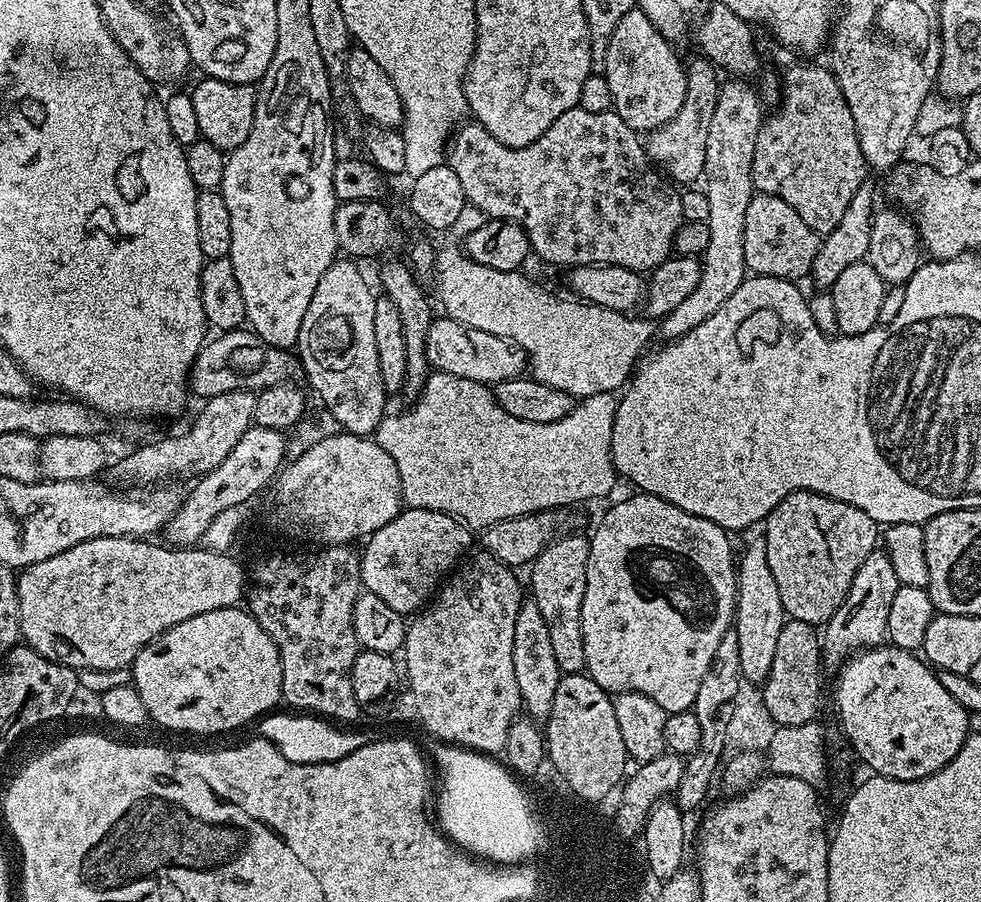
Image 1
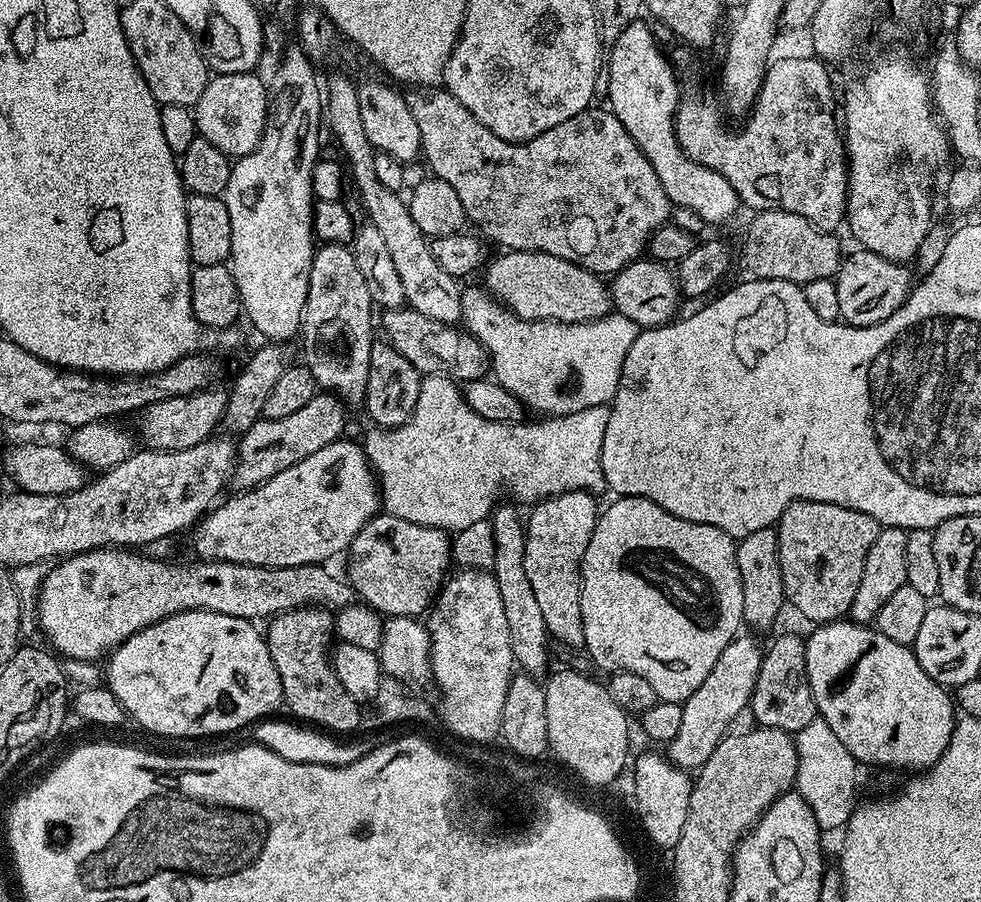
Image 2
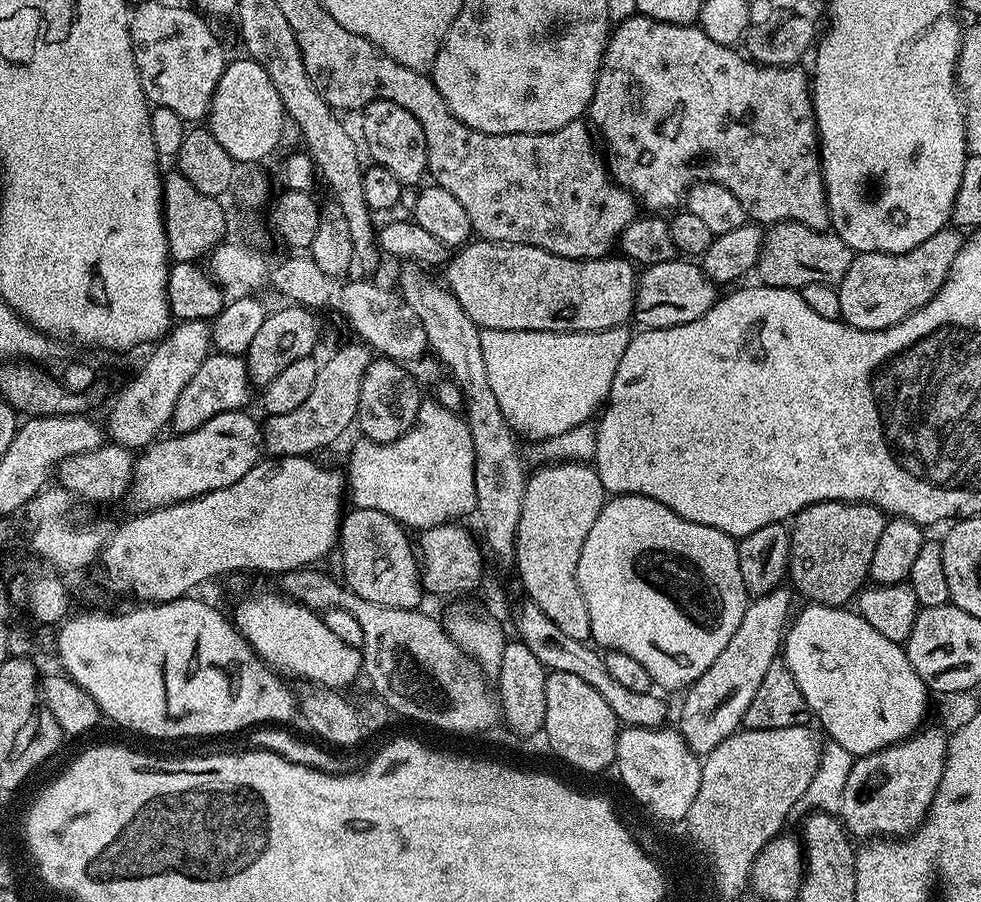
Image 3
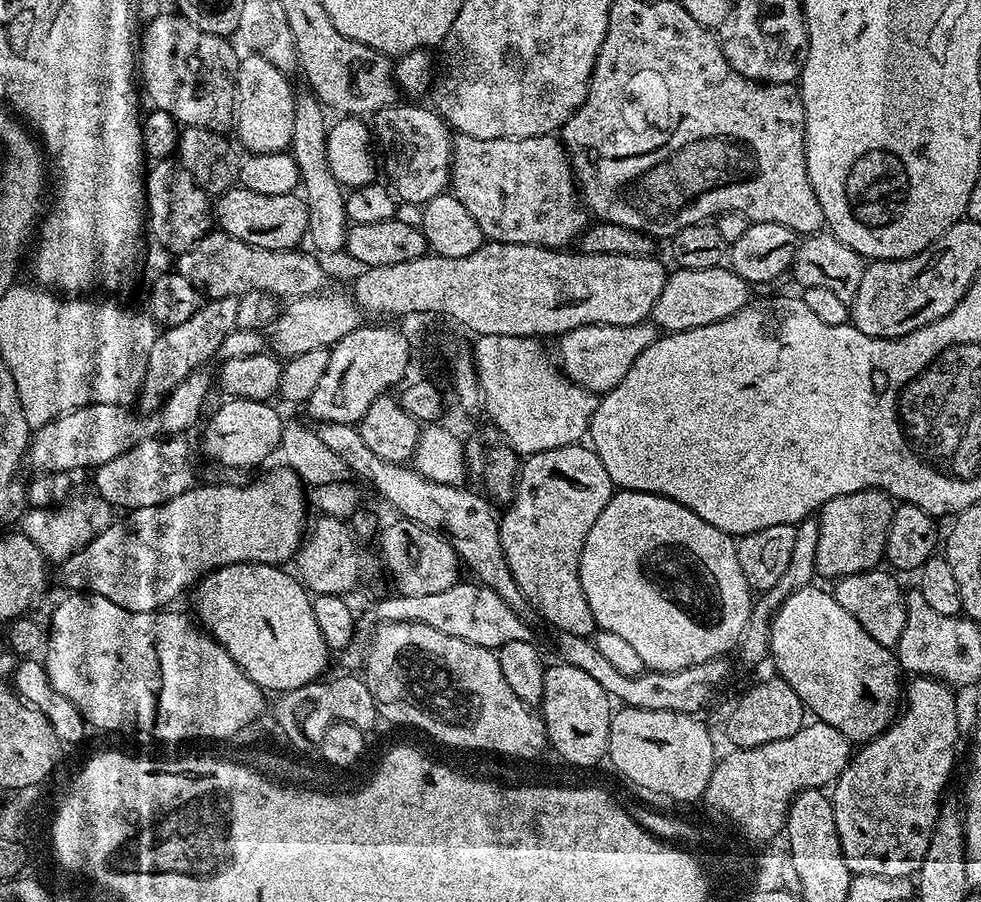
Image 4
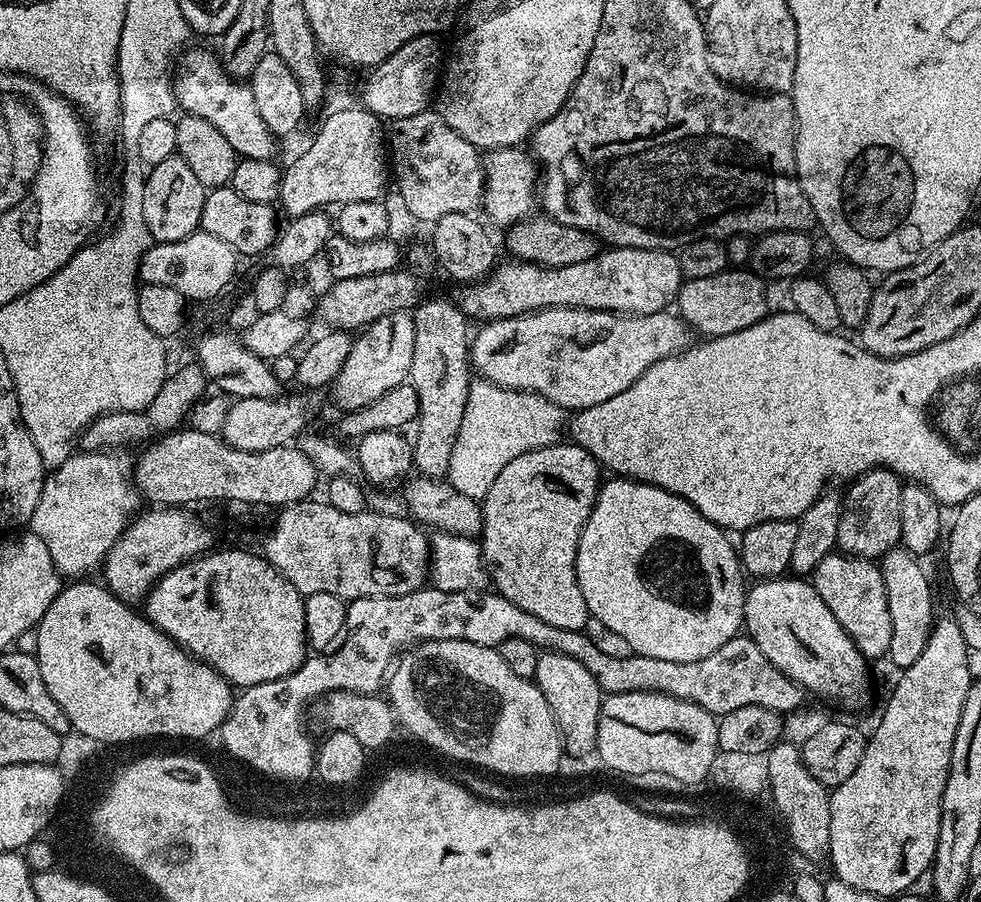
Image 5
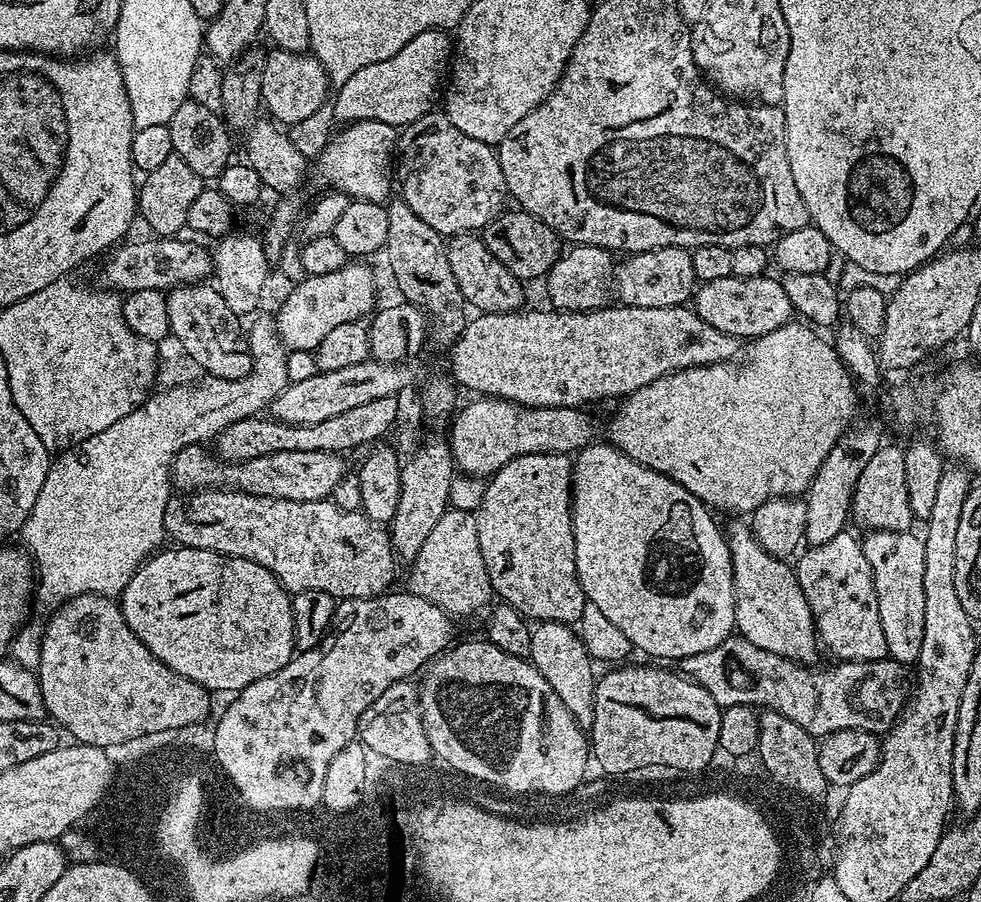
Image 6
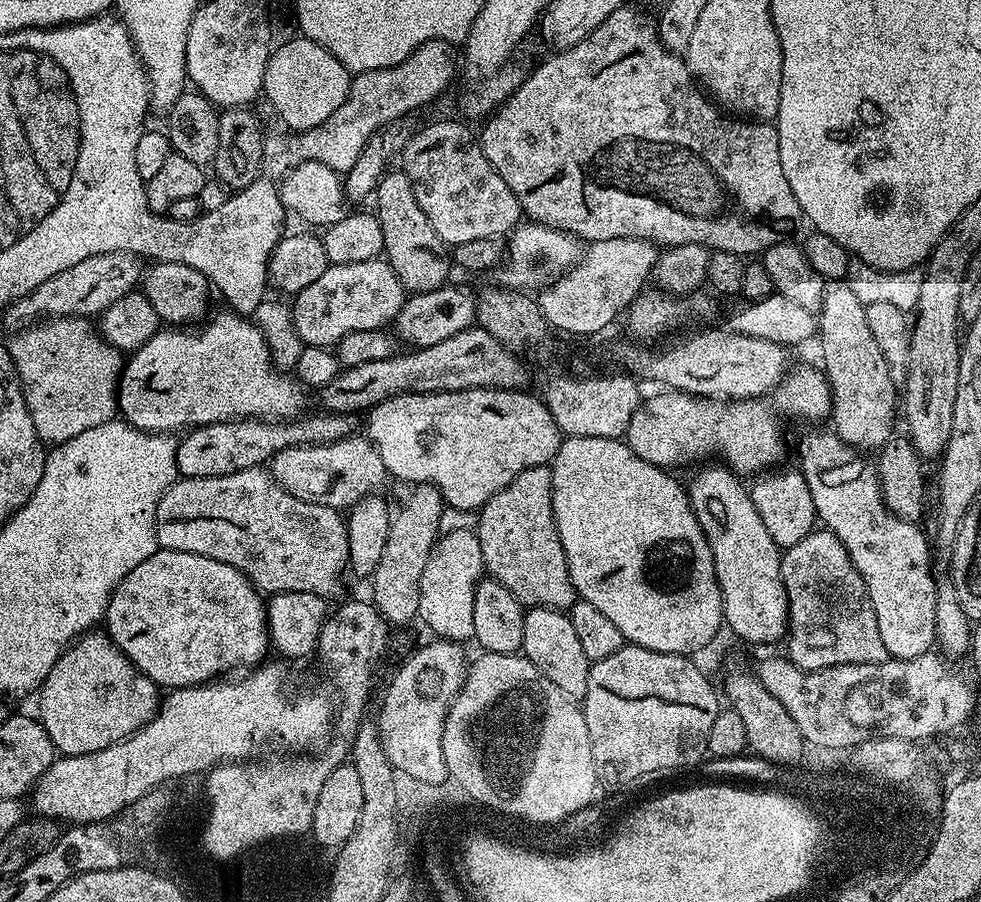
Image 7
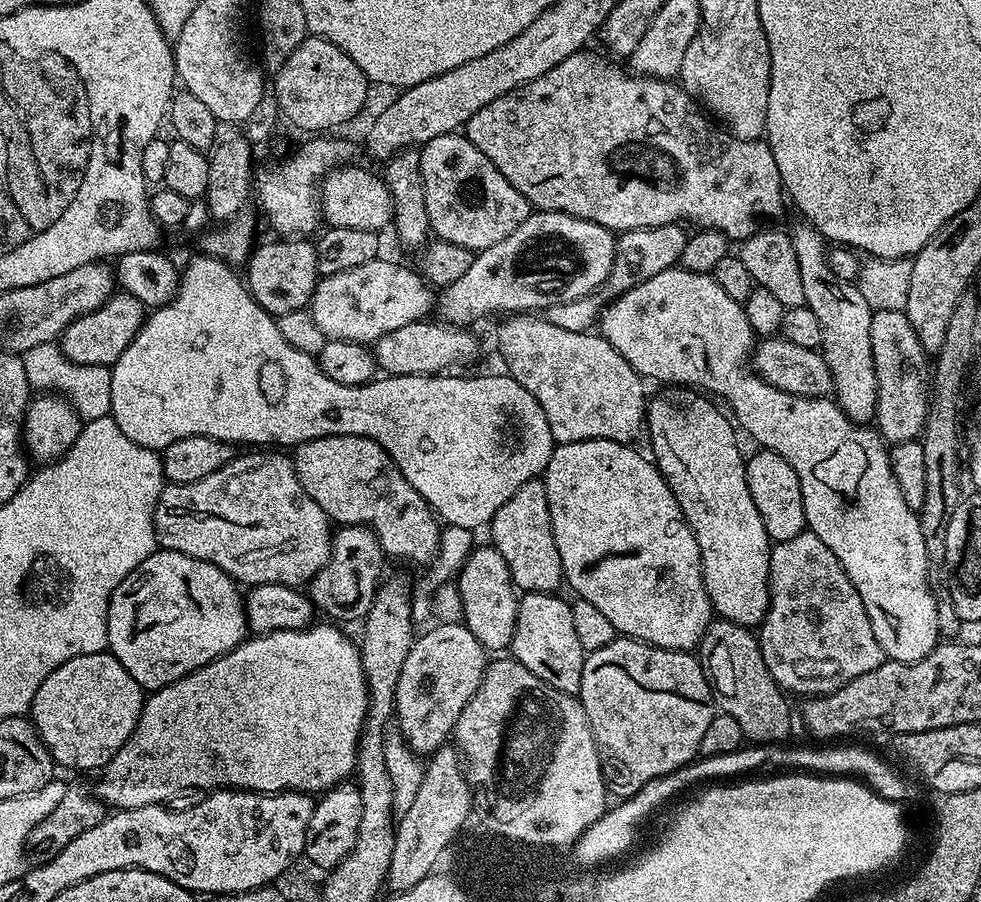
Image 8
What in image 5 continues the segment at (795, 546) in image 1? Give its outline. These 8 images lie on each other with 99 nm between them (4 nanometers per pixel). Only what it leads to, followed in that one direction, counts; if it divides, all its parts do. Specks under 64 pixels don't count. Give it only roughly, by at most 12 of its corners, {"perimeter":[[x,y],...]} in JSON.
{"perimeter":[[872,468],[843,497],[836,548],[875,561],[900,544],[902,480]]}

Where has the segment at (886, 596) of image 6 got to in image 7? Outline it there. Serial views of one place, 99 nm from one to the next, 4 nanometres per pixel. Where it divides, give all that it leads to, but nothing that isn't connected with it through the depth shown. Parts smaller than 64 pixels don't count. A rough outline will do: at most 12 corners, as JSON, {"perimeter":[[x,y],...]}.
{"perimeter":[[800,440],[819,523],[866,582],[889,657],[936,644],[930,540],[875,463]]}

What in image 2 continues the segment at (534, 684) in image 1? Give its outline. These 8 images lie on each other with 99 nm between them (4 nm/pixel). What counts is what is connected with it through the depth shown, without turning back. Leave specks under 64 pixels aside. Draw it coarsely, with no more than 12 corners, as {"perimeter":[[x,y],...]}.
{"perimeter":[[492,509],[494,558],[510,650],[521,673],[549,671],[550,637],[526,575],[526,524]]}

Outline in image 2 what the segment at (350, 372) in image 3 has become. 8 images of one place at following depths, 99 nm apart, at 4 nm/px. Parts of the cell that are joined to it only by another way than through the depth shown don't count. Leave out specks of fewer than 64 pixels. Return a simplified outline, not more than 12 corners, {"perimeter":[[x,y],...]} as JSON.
{"perimeter":[[318,394],[238,440],[236,488],[256,488],[341,439],[346,405]]}

